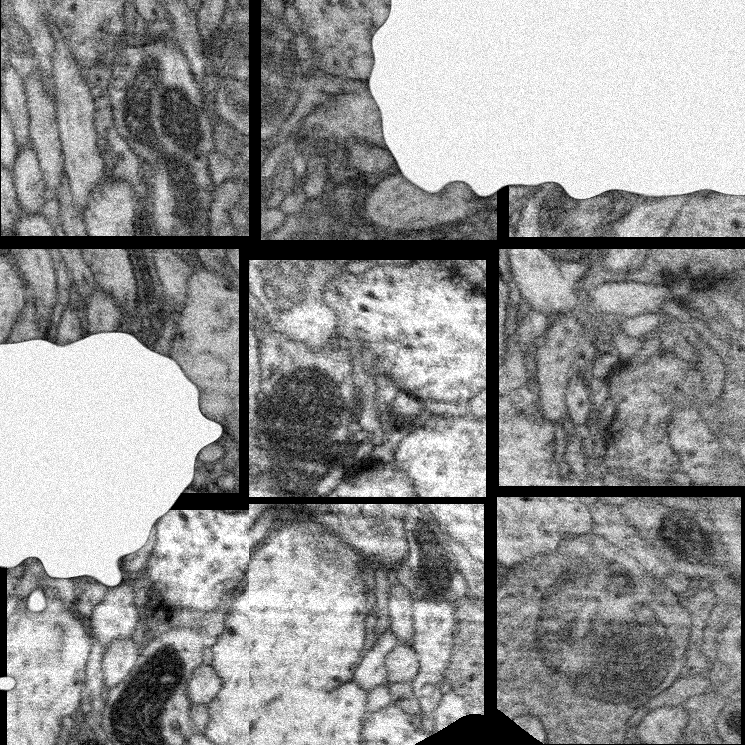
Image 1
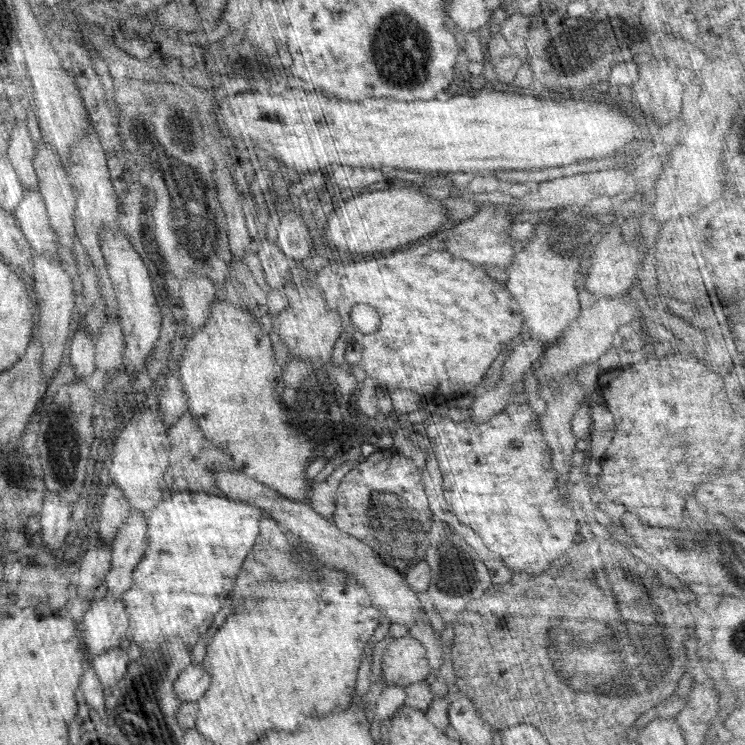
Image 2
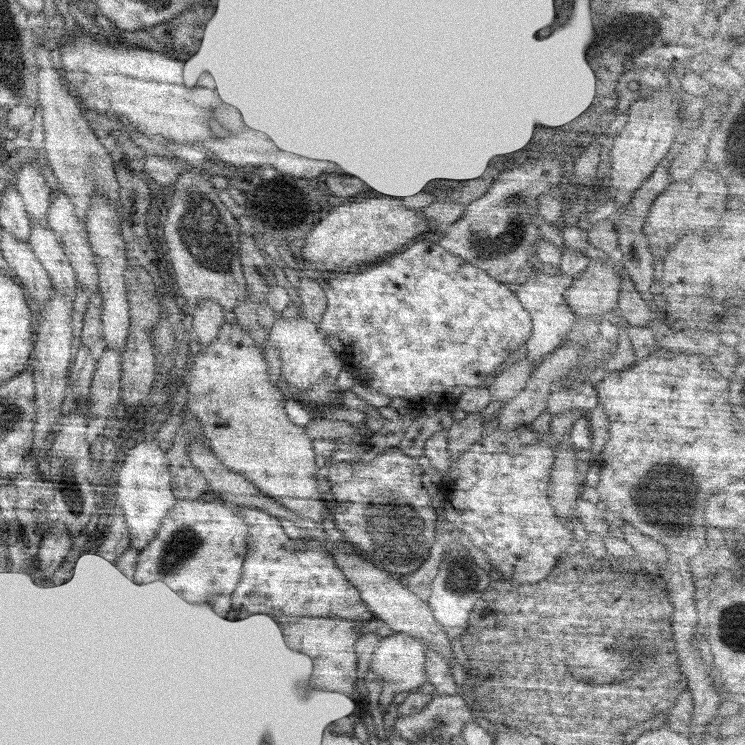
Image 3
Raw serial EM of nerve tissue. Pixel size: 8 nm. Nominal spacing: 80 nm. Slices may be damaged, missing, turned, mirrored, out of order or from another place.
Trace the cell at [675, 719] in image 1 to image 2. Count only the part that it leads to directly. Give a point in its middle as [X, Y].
[660, 741]

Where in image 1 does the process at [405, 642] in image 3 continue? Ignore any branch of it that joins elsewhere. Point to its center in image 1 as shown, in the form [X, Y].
[402, 667]

